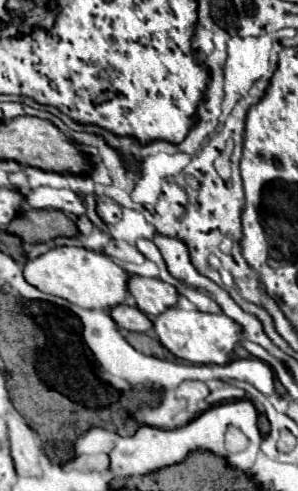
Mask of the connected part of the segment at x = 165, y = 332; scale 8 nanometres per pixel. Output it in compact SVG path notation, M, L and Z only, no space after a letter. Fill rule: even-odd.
M171 307L157 317L151 317L151 321L153 321L153 331L155 331L159 343L165 349L169 349L175 357L185 359L189 363L223 365L223 363L231 361L231 353L241 341L241 327L235 321L231 321L229 317L225 317L223 313L209 315L209 313L201 313L201 311L183 311L183 309Z

